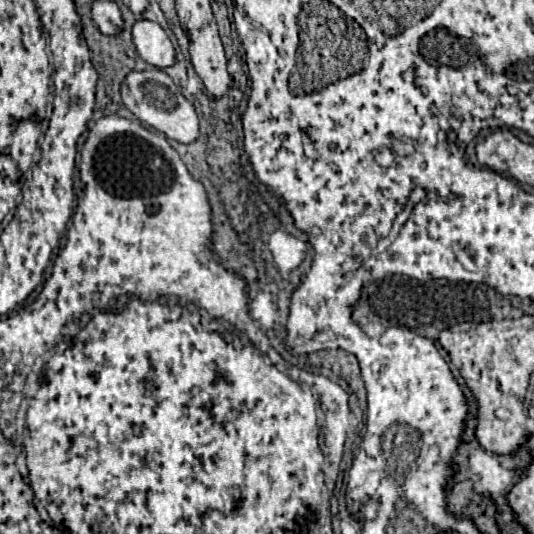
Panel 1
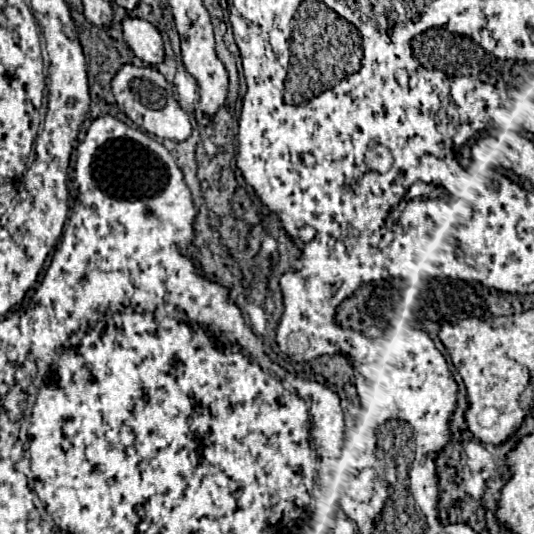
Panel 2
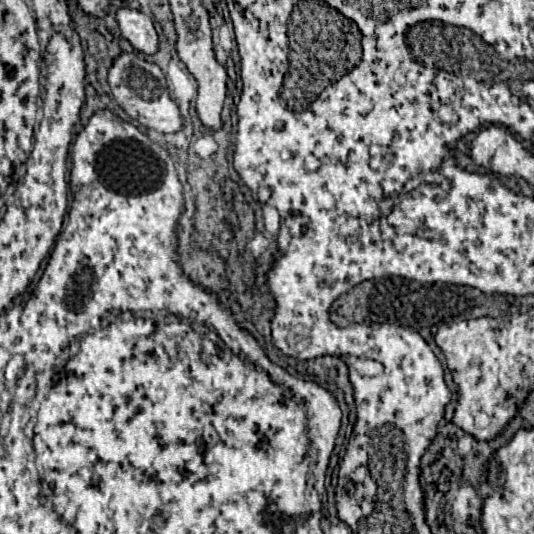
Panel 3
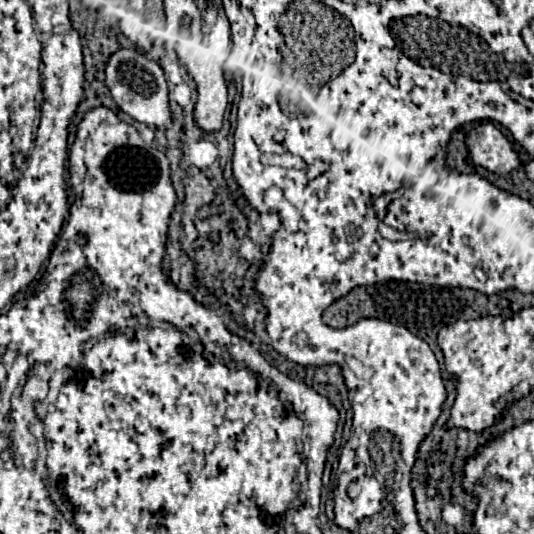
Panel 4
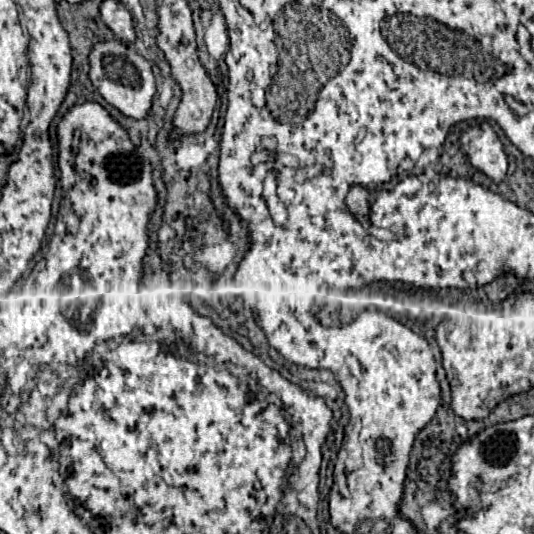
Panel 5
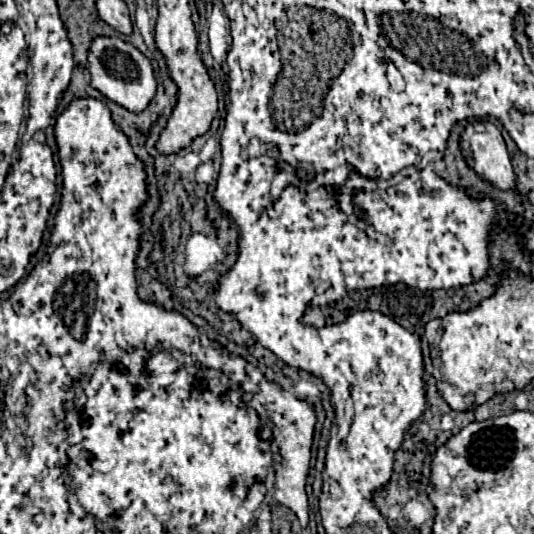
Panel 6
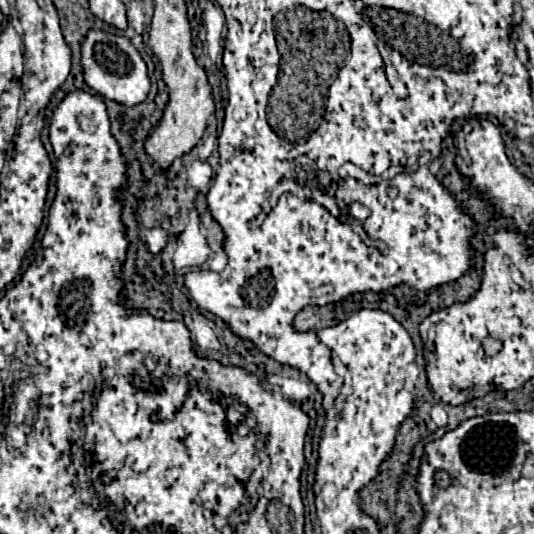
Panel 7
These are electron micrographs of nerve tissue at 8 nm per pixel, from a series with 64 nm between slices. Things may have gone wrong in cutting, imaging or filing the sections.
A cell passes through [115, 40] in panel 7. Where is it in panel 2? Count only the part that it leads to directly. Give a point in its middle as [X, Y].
[144, 95]

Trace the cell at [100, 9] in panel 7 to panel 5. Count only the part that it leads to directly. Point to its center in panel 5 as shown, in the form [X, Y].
[117, 17]

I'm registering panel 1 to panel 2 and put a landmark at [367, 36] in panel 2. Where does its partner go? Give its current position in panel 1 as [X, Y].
[369, 33]

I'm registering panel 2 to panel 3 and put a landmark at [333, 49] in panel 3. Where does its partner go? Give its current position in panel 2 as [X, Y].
[331, 52]

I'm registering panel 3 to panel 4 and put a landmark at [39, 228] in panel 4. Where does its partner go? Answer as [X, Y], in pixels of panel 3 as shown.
[36, 226]

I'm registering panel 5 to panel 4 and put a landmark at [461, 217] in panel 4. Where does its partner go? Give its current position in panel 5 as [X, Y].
[452, 217]

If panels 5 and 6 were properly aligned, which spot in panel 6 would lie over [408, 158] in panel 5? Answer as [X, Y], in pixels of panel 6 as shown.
[413, 158]

